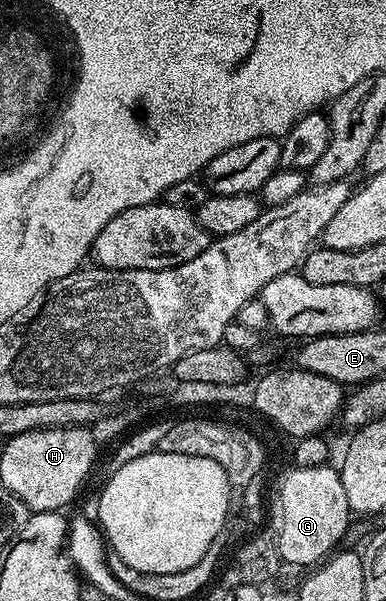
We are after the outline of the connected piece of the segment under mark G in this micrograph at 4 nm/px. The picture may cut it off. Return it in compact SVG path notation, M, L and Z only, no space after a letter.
M323 463L290 467L278 485L276 497L284 510L280 555L287 566L317 566L341 546L338 544L350 529L352 514L348 507L348 495L344 495L341 472L335 466L333 469L330 463Z

